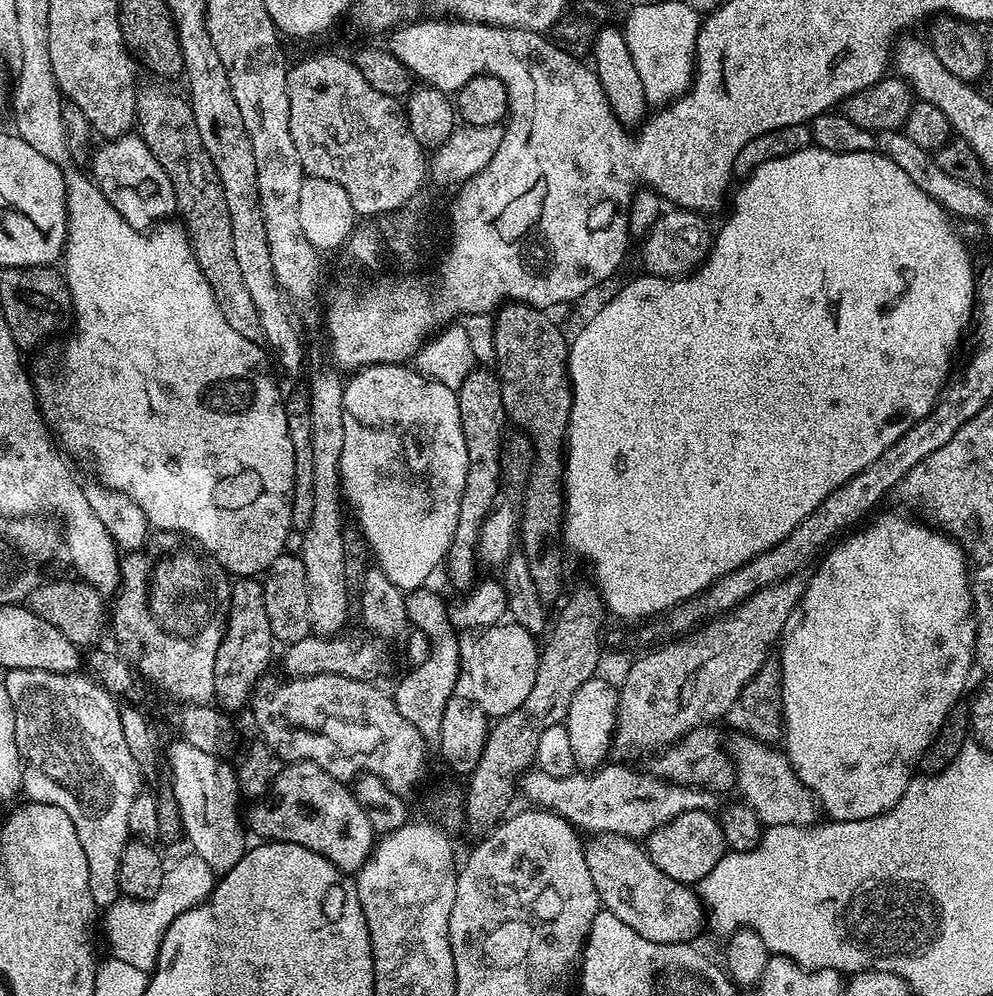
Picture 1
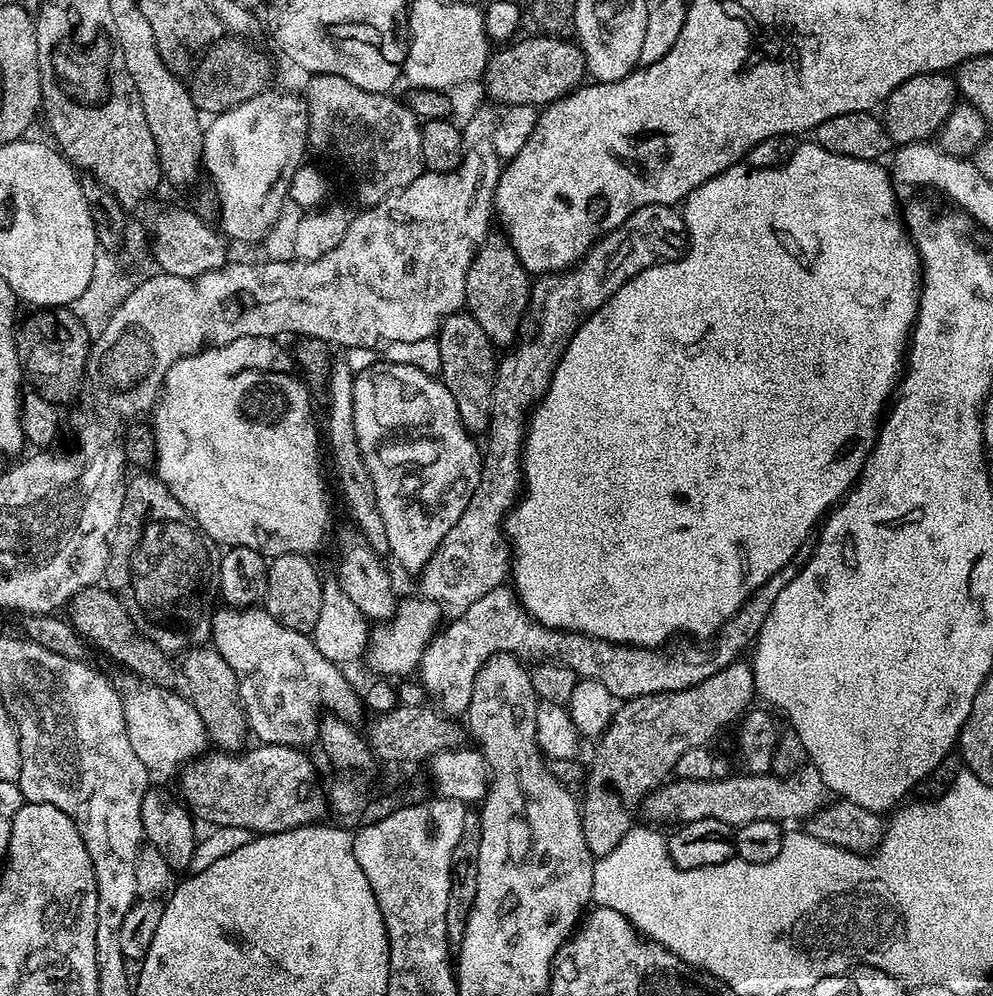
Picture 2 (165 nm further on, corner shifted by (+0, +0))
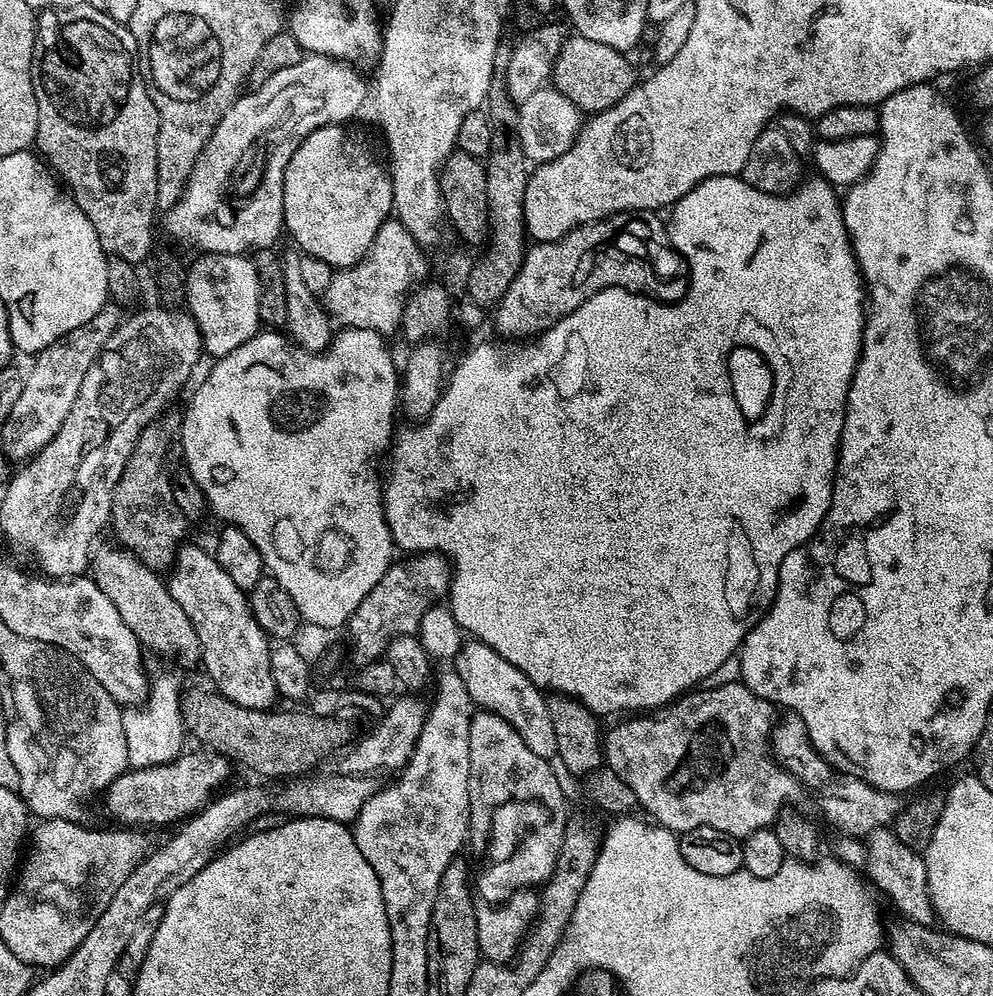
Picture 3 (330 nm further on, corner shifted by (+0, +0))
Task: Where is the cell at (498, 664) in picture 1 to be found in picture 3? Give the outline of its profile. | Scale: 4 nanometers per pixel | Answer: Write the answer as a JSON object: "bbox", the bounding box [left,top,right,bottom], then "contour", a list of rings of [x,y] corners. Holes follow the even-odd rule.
{"bbox":[468,710,570,902],"contour":[[[487,710],[473,711],[472,721],[470,722],[470,774],[468,775],[468,789],[470,790],[470,844],[473,844],[478,851],[484,855],[484,861],[480,864],[480,872],[478,868],[478,877],[476,884],[481,899],[486,902],[503,902],[513,894],[521,890],[532,890],[537,886],[545,885],[552,879],[555,864],[558,862],[559,851],[562,850],[564,828],[570,819],[570,813],[564,809],[564,792],[560,789],[560,780],[552,773],[553,765],[547,760],[538,758],[538,754],[534,754],[534,750],[530,750],[530,746],[526,746],[526,742],[522,742],[522,738],[518,734],[518,730],[514,730],[514,726],[510,726],[510,722],[506,722],[502,717],[494,712]]]}

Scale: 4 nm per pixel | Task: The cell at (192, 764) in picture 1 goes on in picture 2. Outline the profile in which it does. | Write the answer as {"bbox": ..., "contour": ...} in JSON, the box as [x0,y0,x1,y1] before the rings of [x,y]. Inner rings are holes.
{"bbox":[118,678,209,773],"contour":[[[139,678],[128,679],[130,680],[119,681],[118,684],[126,718],[126,734],[134,754],[138,754],[142,766],[146,766],[149,773],[175,773],[197,759],[209,747],[208,731],[191,700],[181,693],[180,697],[176,690],[155,687]]]}

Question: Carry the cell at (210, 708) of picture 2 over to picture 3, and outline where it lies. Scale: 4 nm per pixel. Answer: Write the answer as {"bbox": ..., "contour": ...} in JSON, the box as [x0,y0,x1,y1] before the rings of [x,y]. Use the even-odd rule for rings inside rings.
{"bbox":[90,546,202,665],"contour":[[[123,546],[95,549],[90,561],[90,578],[114,602],[122,622],[134,630],[145,649],[153,648],[164,656],[173,656],[184,664],[199,665],[202,660],[198,634],[186,618],[186,610],[170,594],[165,577],[155,568],[147,568],[143,562]]]}

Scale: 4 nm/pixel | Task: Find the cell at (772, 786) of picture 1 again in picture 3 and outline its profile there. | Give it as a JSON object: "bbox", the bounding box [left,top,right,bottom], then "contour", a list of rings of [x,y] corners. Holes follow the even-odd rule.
{"bbox":[866,826,934,925],"contour":[[[888,826],[877,829],[870,841],[872,845],[869,843],[866,848],[866,869],[871,887],[877,893],[885,892],[892,899],[893,906],[901,912],[901,917],[914,924],[931,925],[934,913],[928,893],[928,867],[924,864],[923,855],[917,849],[906,846],[906,842],[902,842],[902,838],[898,838],[898,834]]]}

